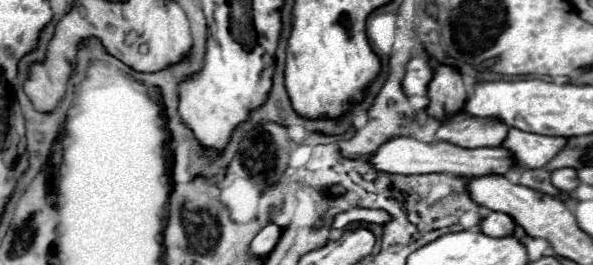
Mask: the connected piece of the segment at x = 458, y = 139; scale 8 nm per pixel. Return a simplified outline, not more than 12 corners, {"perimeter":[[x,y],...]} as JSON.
{"perimeter":[[453,115],[435,139],[463,149],[497,147],[509,129]]}

